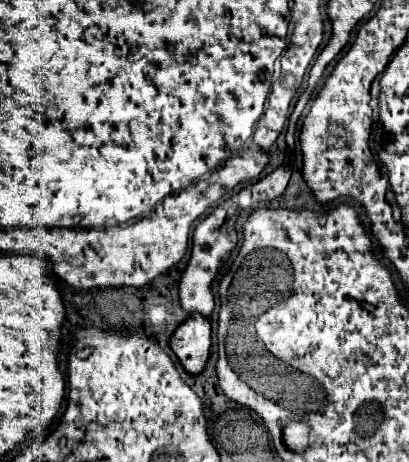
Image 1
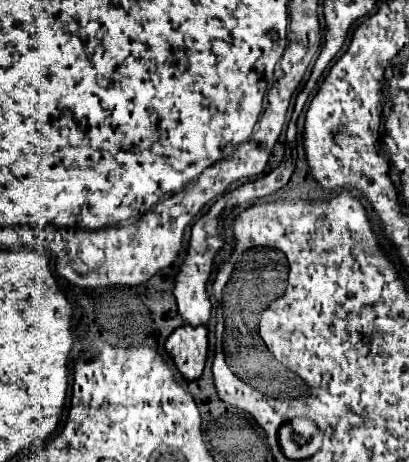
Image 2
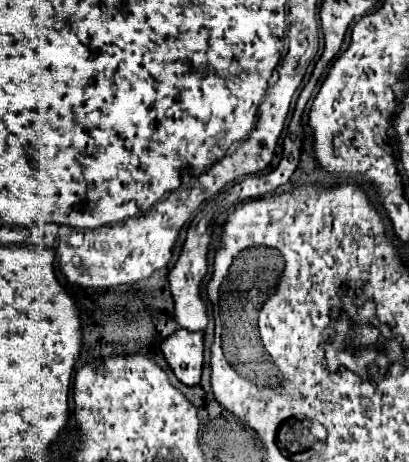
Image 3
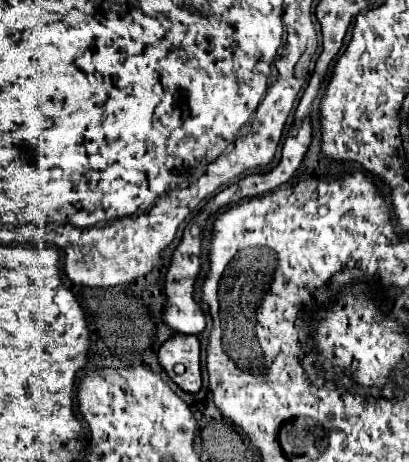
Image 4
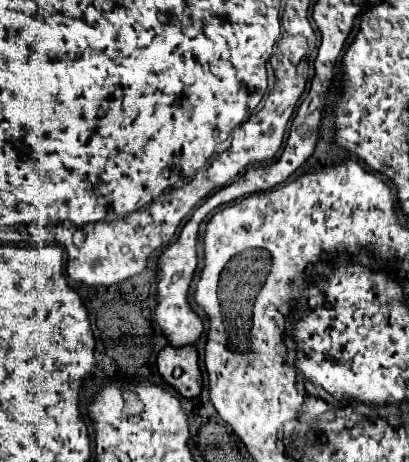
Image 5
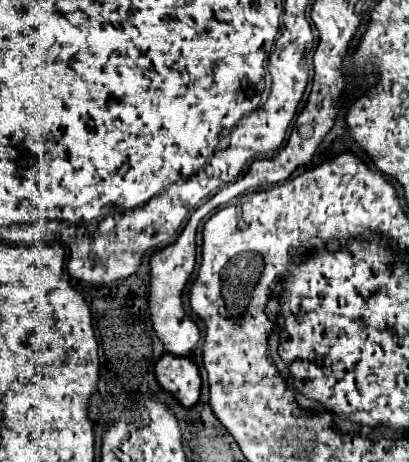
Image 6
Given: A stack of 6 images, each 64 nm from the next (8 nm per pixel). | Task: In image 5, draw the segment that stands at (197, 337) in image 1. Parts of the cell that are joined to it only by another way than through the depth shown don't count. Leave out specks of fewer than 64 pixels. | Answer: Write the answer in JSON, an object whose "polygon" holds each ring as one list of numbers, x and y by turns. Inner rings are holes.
{"polygon":[[166,346,156,360,158,372,166,384,170,384,184,398,192,400,202,390,202,374,198,368,198,356,192,348]]}

